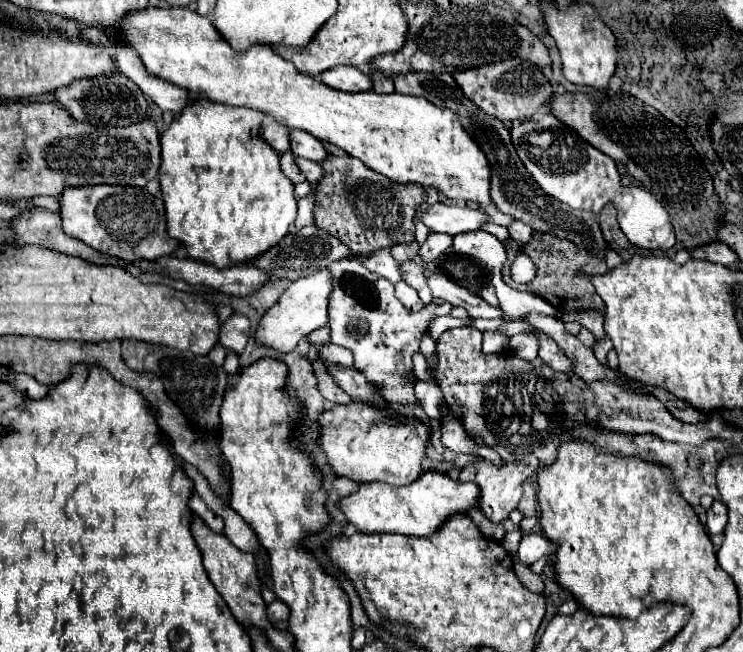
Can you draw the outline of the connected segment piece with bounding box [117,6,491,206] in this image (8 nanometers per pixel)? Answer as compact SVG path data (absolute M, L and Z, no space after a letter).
M149 6L141 12L127 12L127 16L123 16L123 20L117 26L117 34L139 54L145 70L151 76L185 88L189 94L207 96L213 102L253 108L271 114L277 122L289 128L305 130L323 142L339 146L349 156L359 158L367 168L387 176L397 184L419 184L419 178L425 178L425 188L435 188L449 200L463 202L465 198L469 198L481 206L491 204L491 168L487 156L483 156L483 150L463 128L455 112L437 108L425 98L403 96L399 92L377 94L369 90L359 94L347 94L341 90L333 90L311 76L303 76L291 62L277 56L267 46L253 46L247 52L239 54L221 38L221 34L215 30L209 18L199 16L191 8Z

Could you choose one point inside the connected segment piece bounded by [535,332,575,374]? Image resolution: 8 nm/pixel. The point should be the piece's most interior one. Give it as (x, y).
(553, 355)

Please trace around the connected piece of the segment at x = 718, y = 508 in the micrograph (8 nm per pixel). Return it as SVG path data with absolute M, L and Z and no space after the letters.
M715 500L707 510L707 532L711 536L721 534L727 526L727 506L721 500Z

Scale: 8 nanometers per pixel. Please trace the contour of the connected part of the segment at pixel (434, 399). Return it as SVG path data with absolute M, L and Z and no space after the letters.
M419 382L417 384L417 396L421 398L421 408L431 420L441 420L443 410L443 394L437 388L437 382Z

